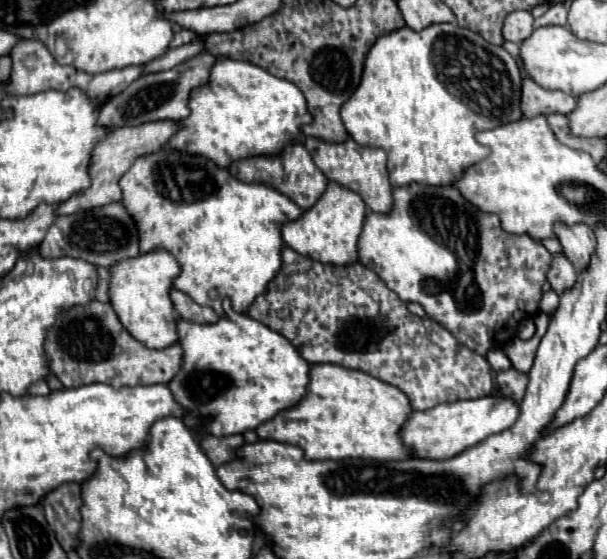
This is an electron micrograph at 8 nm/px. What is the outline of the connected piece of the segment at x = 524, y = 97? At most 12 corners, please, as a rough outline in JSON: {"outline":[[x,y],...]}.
{"outline":[[523,80],[521,110],[539,114],[571,114],[577,98],[545,90]]}

